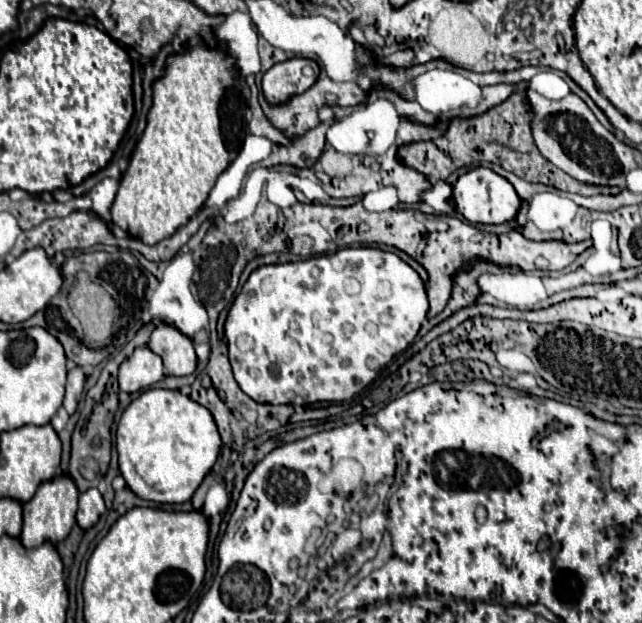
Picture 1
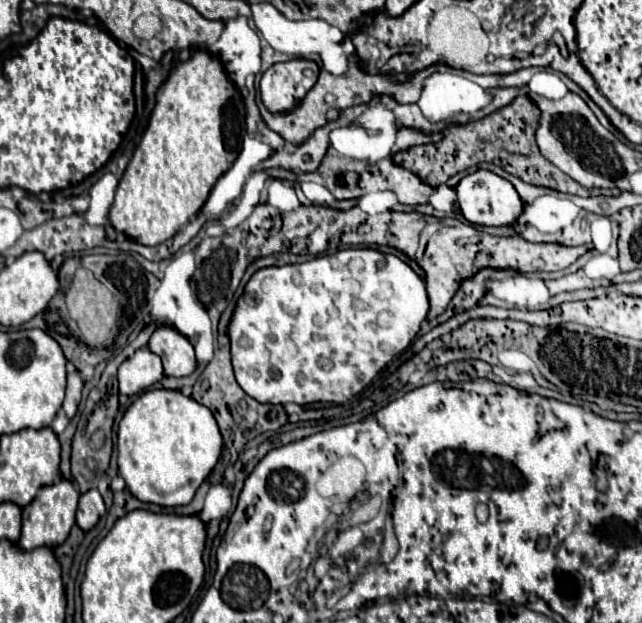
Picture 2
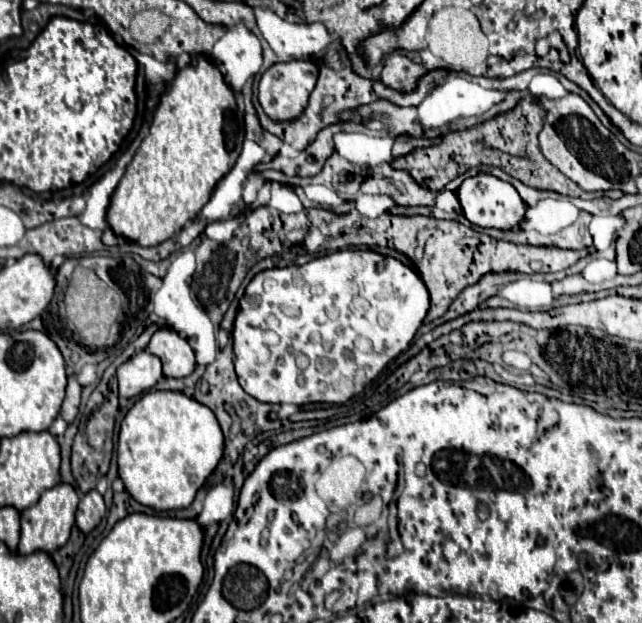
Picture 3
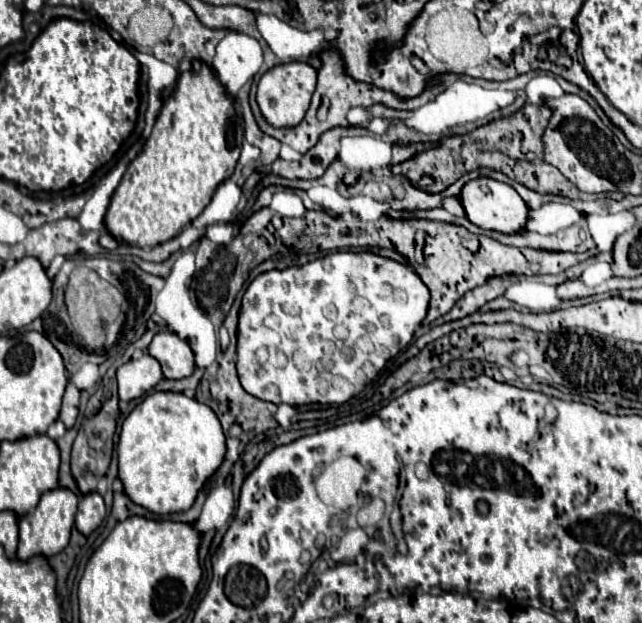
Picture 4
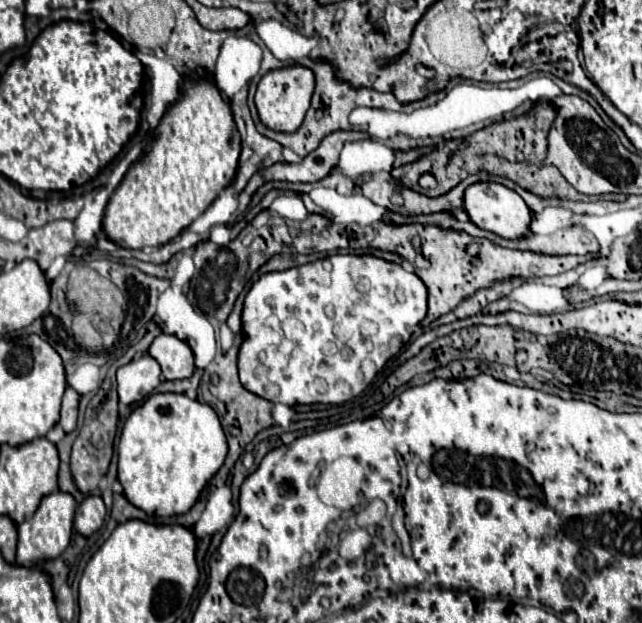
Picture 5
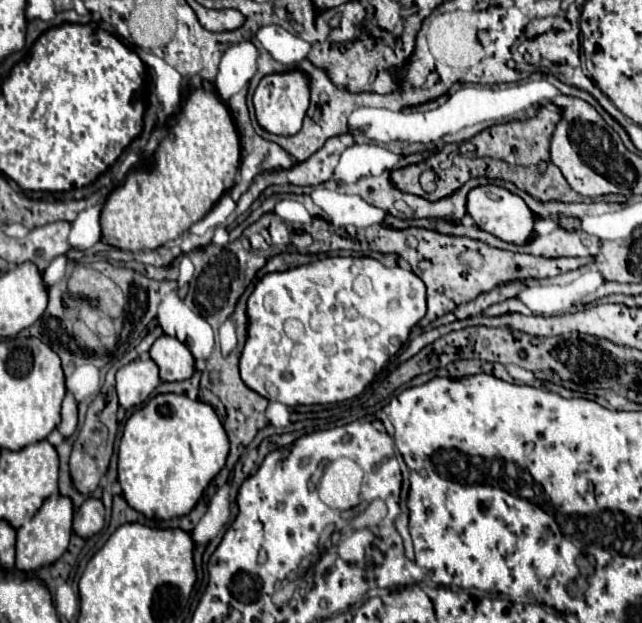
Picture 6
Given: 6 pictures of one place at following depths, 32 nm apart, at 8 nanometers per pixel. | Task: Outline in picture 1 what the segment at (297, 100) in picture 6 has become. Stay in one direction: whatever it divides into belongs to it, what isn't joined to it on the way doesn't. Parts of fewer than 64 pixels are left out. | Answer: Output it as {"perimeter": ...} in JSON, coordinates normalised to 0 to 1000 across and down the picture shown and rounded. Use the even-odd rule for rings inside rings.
{"perimeter":[[[452,93],[445,100],[427,103],[408,125],[411,154],[433,167],[445,164],[455,151],[480,144],[495,128],[498,109],[480,93]]]}

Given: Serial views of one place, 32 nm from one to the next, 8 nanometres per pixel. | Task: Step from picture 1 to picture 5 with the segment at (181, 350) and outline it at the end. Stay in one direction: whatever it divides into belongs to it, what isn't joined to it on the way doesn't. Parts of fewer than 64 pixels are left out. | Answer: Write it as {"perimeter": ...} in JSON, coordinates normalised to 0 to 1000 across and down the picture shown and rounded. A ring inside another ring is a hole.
{"perimeter":[[[246,536],[231,562],[231,568],[249,584],[252,604],[259,610],[283,610],[302,597],[302,568],[296,555],[268,536]]]}

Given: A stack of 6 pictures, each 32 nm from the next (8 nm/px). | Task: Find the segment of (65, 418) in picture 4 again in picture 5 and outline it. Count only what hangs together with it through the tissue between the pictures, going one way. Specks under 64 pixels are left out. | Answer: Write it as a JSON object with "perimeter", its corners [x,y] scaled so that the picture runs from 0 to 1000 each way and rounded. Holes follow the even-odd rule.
{"perimeter":[[[106,620],[93,658],[93,684],[100,687],[100,693],[112,693],[118,687],[118,671],[121,671],[121,629],[112,620]]]}

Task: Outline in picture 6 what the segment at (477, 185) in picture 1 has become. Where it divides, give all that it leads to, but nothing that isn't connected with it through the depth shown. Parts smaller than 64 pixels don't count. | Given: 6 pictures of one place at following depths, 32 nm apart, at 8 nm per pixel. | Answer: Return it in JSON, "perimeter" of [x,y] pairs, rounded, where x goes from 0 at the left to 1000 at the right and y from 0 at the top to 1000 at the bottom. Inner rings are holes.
{"perimeter":[[[757,295],[757,299],[741,299],[729,308],[729,324],[726,324],[729,343],[741,356],[745,366],[801,392],[813,392],[829,379],[829,360],[832,360],[832,343],[819,331],[819,324],[807,315],[798,311],[794,305],[773,299],[773,295]]]}

